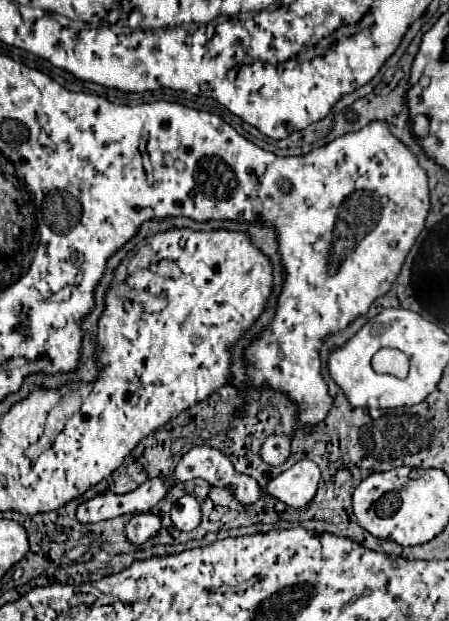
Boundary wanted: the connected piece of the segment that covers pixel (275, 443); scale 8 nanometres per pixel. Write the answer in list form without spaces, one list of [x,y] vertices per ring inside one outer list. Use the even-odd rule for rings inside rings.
[[[273,435],[267,437],[267,441],[261,447],[261,457],[269,465],[281,465],[289,457],[291,439],[287,435]]]

